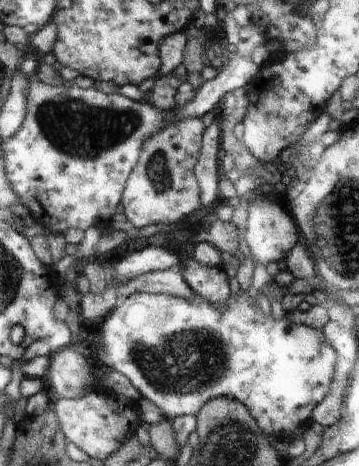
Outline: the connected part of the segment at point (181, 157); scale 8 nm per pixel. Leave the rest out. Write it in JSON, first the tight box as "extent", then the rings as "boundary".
{"extent":[123,117,206,228],"boundary":[[[199,117],[170,120],[165,128],[145,140],[142,158],[138,160],[123,191],[123,208],[135,228],[155,222],[179,223],[179,220],[202,208],[201,185],[194,168],[201,158],[202,136],[206,127]]]}

